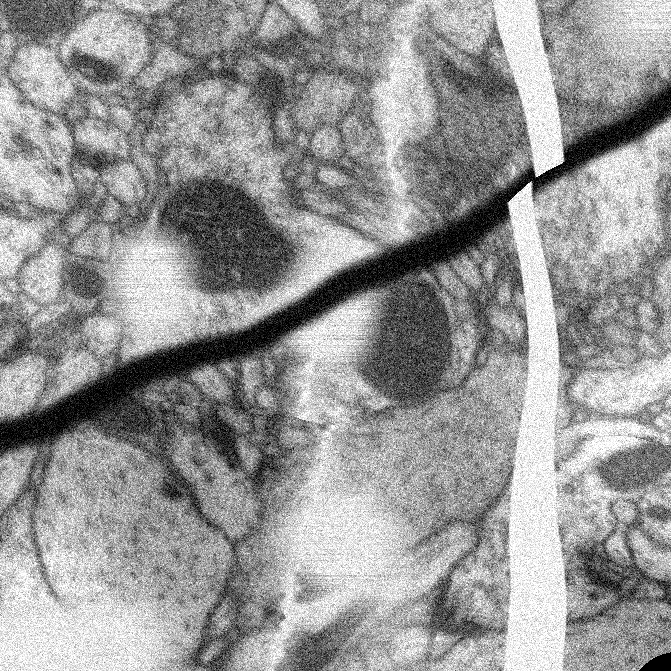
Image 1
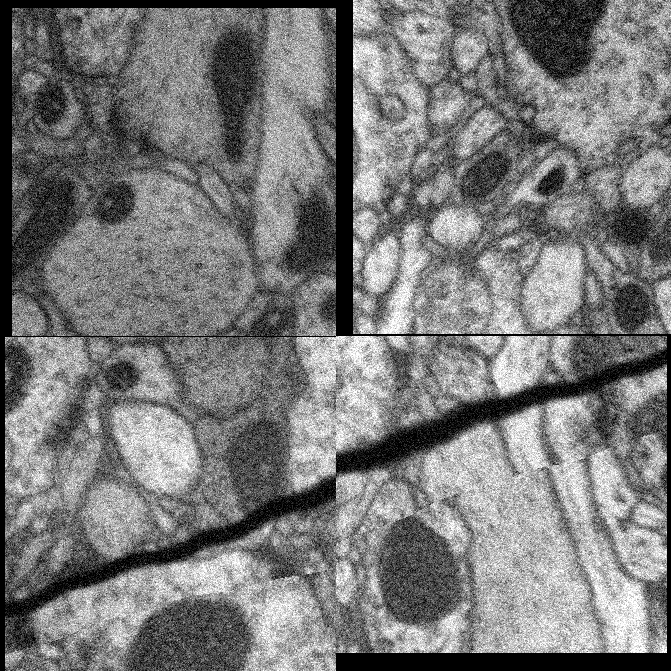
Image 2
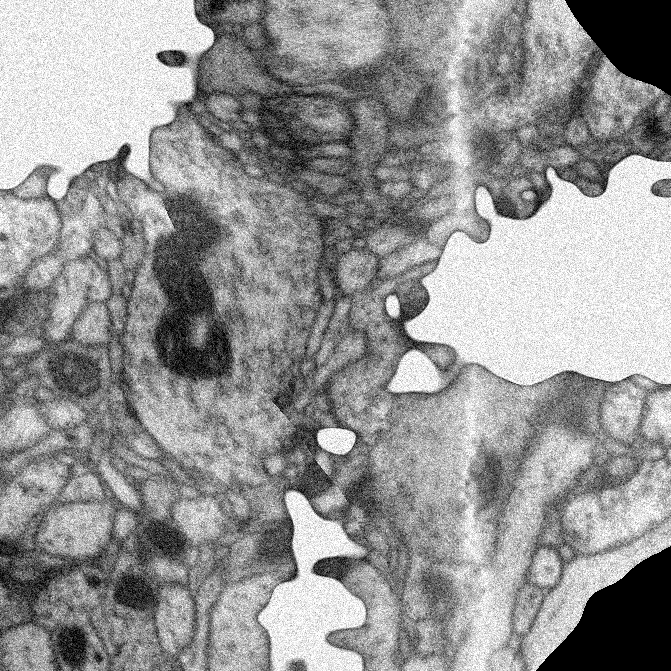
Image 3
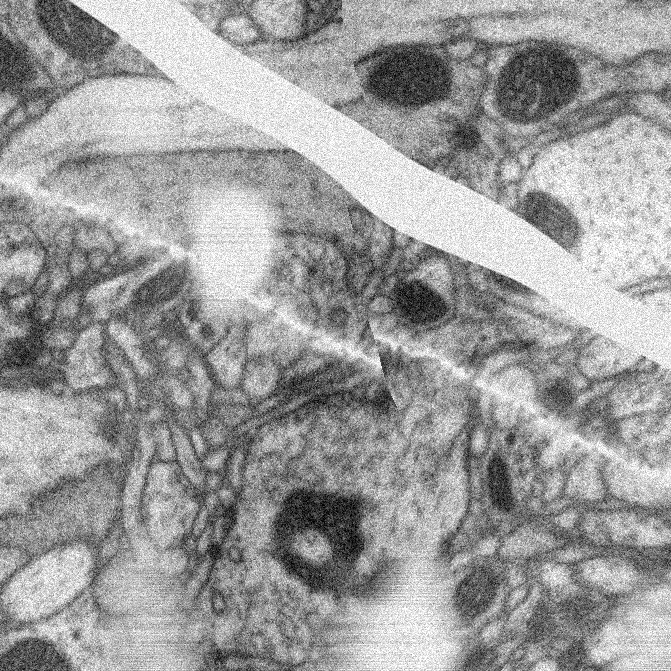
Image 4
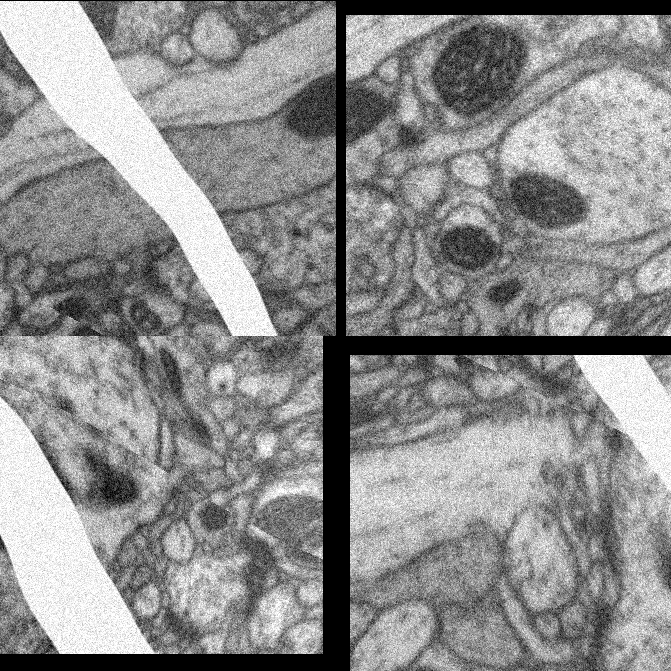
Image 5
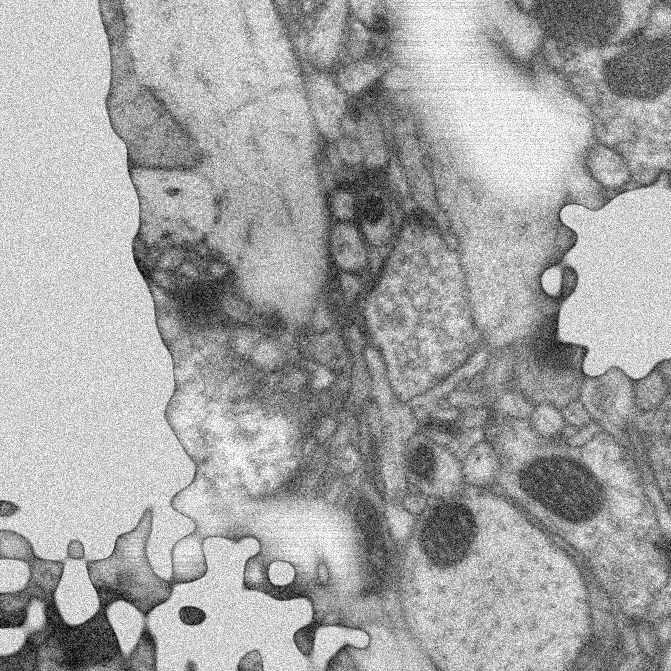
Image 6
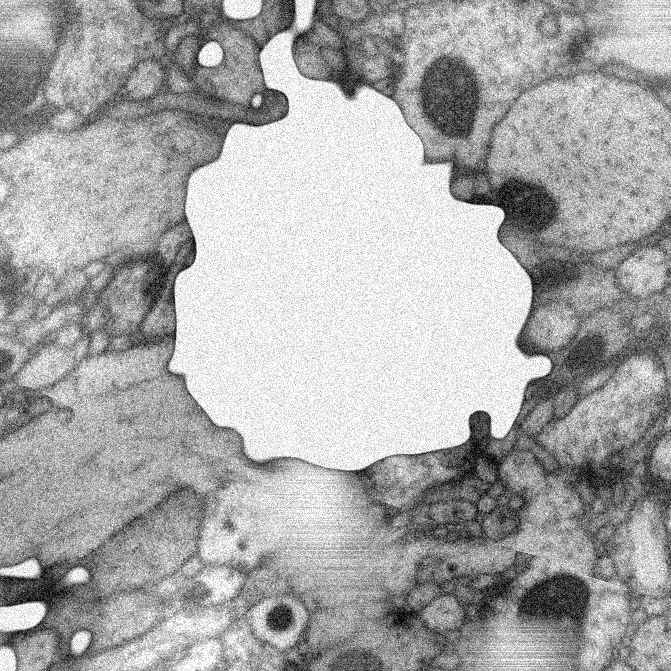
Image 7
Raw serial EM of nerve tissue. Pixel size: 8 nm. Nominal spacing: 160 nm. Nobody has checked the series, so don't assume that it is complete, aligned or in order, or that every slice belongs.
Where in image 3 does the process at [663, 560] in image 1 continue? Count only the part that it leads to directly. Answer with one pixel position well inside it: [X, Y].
[670, 418]

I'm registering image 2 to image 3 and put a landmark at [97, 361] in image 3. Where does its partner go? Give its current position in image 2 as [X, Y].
[492, 153]

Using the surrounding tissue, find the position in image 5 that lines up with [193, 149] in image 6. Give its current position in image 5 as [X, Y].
[495, 531]

